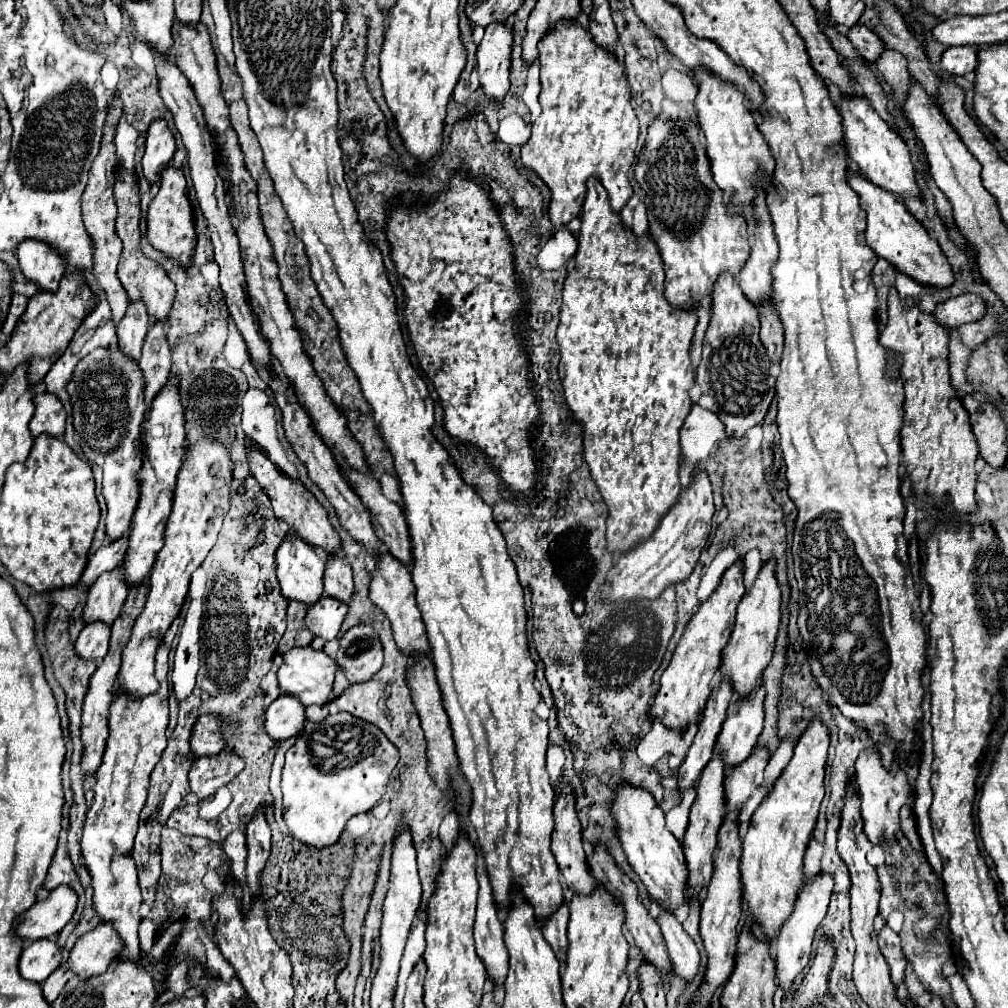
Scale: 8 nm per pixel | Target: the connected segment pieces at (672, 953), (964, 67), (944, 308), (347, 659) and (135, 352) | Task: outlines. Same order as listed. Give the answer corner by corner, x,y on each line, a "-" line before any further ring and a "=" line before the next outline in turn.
661,909
657,921
661,925
661,931
663,931
667,949
669,949
669,957
673,961
673,971
685,983
691,983
691,979
697,975
699,963
701,963
699,949
695,947
693,939
685,933
681,923
675,919
675,915
671,915
669,911
=
979,45
949,47
941,57
941,71
949,75
967,75
977,69
=
965,293
959,297
947,299
947,303
941,303
933,315
941,325
955,329
959,325
979,321
985,315
985,311
987,311
987,303
983,301
981,295
=
355,625
339,639
337,663
349,683
369,681
383,665
383,645
371,625
=
141,299
129,301
127,313
123,321
117,325
117,337
119,337
121,351
135,361
139,361
139,353
141,353
141,345
147,329
149,329
149,313
145,303

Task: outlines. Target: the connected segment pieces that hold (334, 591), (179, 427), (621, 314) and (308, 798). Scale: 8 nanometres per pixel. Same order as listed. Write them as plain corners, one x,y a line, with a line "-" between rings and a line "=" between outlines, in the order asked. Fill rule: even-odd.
327,557
325,569
325,593
333,599
349,603
353,597
353,573
345,559
341,557
=
169,379
167,385
159,391
159,397
151,403
151,409
141,425
141,439
143,439
143,469
139,473
141,479
141,499
139,507
131,521
131,537
129,537
129,551
123,561
123,573
129,585
143,583
155,563
155,553
163,547
163,529
167,517
171,515
173,505
173,491
177,483
177,473
181,469
181,457
185,453
185,413
183,405
179,403
179,381
=
591,177
587,181
587,197
583,203
583,213
581,213
581,231
579,231
579,247
573,257
573,265
567,273
565,285
563,285
563,307
561,307
561,323
557,329
557,341
561,345
561,363
559,363
559,377
561,385
565,389
565,399
567,405
571,407
575,419
583,425
585,429
585,461
591,469
591,477
597,483
607,507
609,507
609,519
607,519
607,545
613,553
625,553
631,547
635,547
639,541
647,539
653,531
655,525
659,525
659,519
667,513
667,509
673,505
673,501
681,493
681,483
679,483
679,465
681,465
681,445
679,445
679,431
681,425
693,405
689,397
689,389
695,383
695,369
691,365
689,349
693,343
695,335
695,325
697,325
697,315
693,309
675,309
665,301
663,295
663,259
659,257
659,247
655,245
655,239
651,235
647,237
635,237
631,229
621,221
619,213
615,213
609,205
607,191
603,189
601,181
597,177
=
349,713
329,715
319,723
307,721
305,733
297,737
297,743
285,755
281,789
283,789
283,817
287,827
299,841
311,847
335,845
341,833
345,831
347,821
353,815
367,813
385,795
391,771
395,769
397,761
399,761
397,747
373,723
357,719

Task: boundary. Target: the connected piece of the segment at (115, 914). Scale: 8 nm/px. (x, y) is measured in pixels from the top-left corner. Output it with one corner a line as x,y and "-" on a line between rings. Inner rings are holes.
161,645
157,649
155,659
155,679
159,681
159,689
155,693
137,699
131,697
127,691
119,689
119,695
111,703
109,739
103,751
101,765
95,773
95,801
87,811
87,821
81,839
83,859
93,879
95,911
103,921
111,921
121,939
125,941
125,949
119,957
133,961
137,961
141,955
137,927
141,921
139,907
143,899
137,883
137,869
131,857
131,849
137,833
139,811
143,809
147,799
149,775
165,749
165,729
169,723
167,655
169,647

